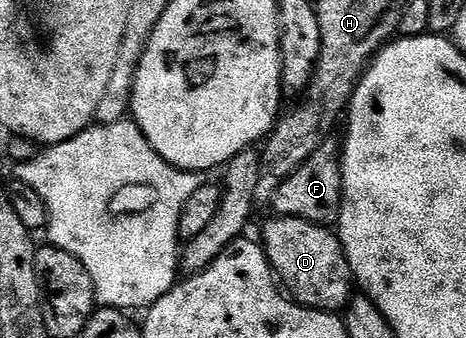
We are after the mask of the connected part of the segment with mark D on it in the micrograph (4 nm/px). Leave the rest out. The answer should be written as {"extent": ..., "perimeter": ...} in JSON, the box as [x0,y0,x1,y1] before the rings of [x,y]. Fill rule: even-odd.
{"extent":[260,216,356,311],"perimeter":[[[274,216],[271,219],[260,235],[262,249],[266,251],[270,266],[281,285],[292,295],[293,301],[312,310],[345,311],[351,298],[355,297],[356,283],[337,233],[299,218]]]}

